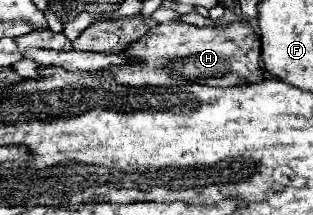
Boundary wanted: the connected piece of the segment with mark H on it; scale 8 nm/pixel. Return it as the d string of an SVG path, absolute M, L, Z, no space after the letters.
M166 22L158 24L132 48L124 50L128 56L140 56L144 64L126 64L124 68L110 68L120 84L128 86L182 86L182 84L206 84L206 86L238 86L252 84L264 78L264 70L260 66L260 36L248 22L234 22L230 26L190 26L186 22Z

